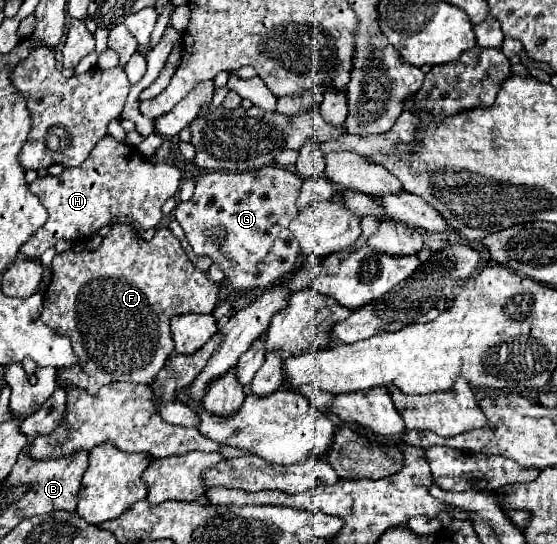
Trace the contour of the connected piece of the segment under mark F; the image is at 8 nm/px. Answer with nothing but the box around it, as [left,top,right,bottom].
[41,224,219,394]

